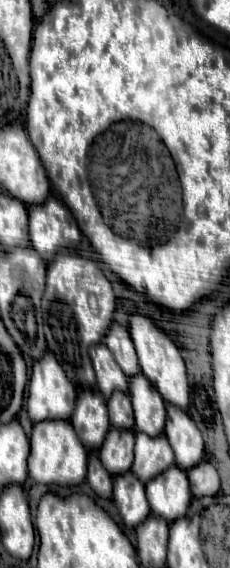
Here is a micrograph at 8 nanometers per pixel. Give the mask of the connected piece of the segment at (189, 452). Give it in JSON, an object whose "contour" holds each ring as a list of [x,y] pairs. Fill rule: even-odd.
{"contour":[[[166,404],[168,418],[166,418],[166,436],[172,444],[176,464],[182,470],[188,470],[190,466],[196,466],[204,458],[204,438],[198,430],[192,416],[172,404]]]}

